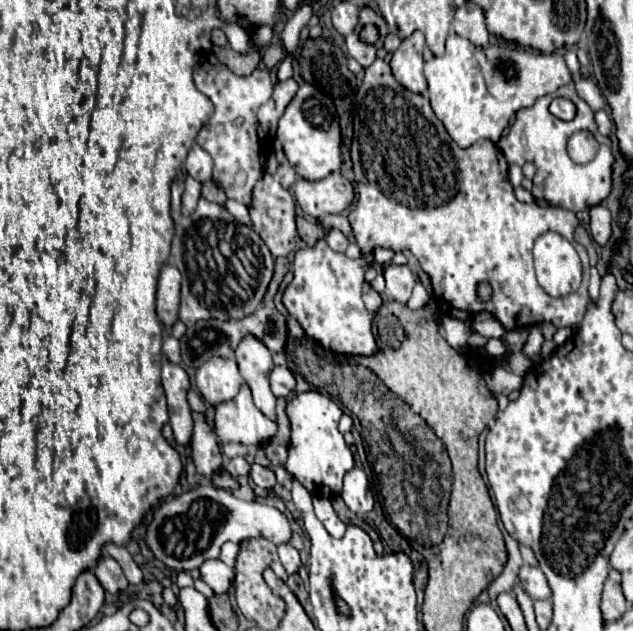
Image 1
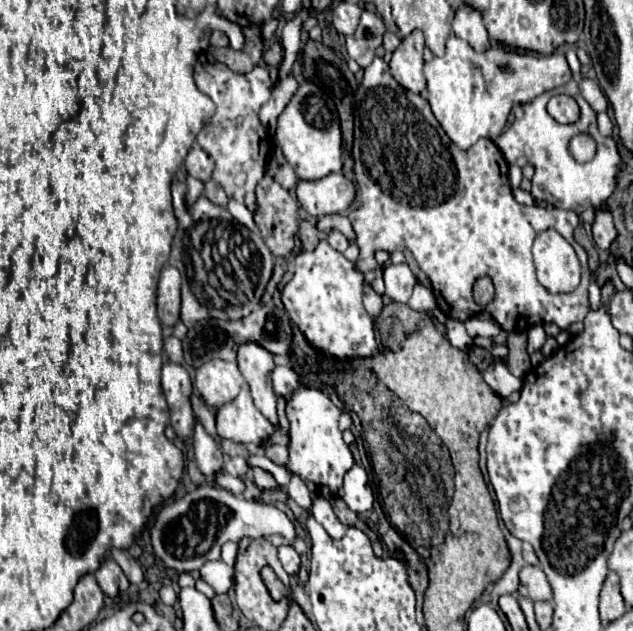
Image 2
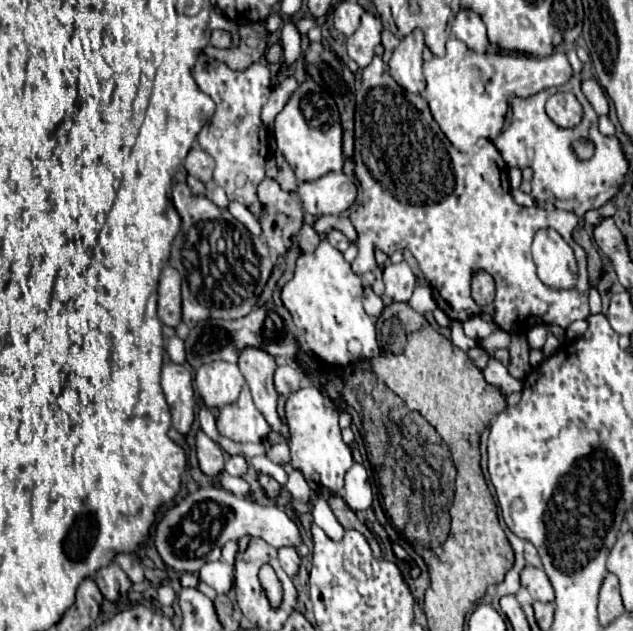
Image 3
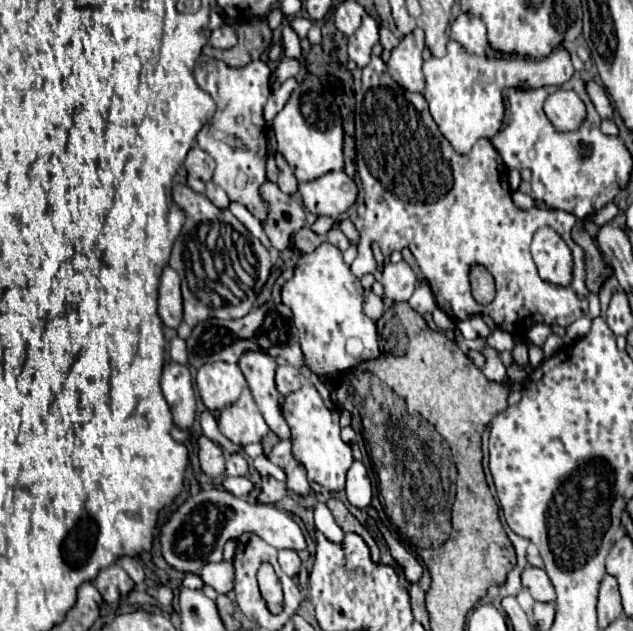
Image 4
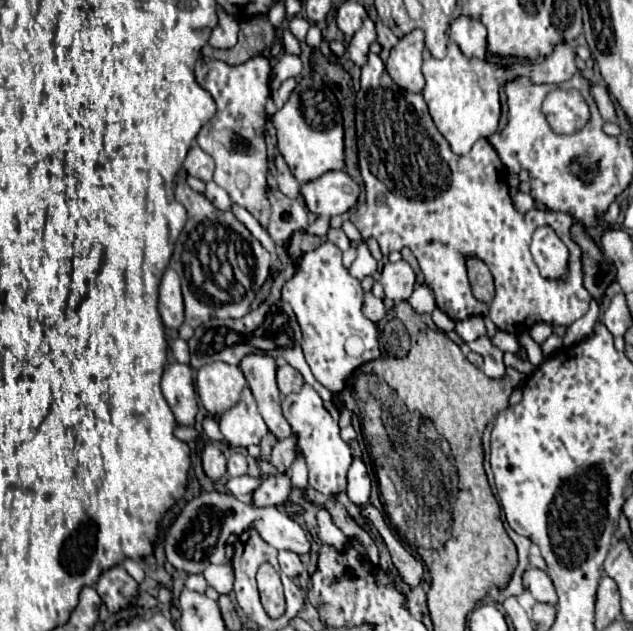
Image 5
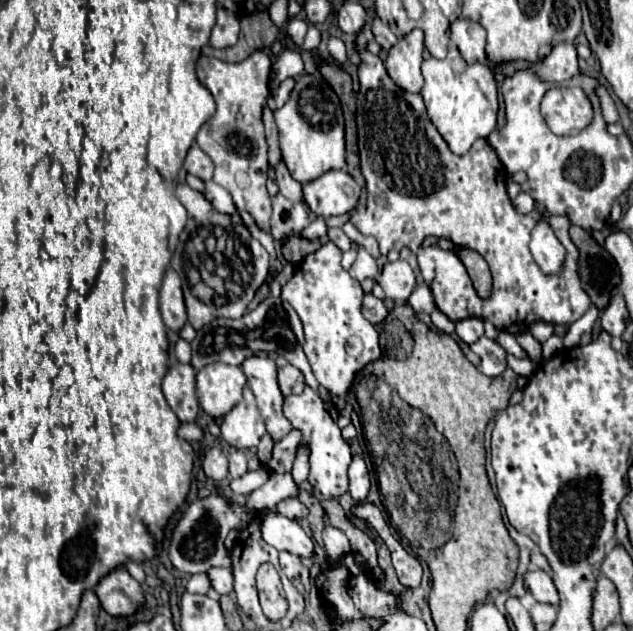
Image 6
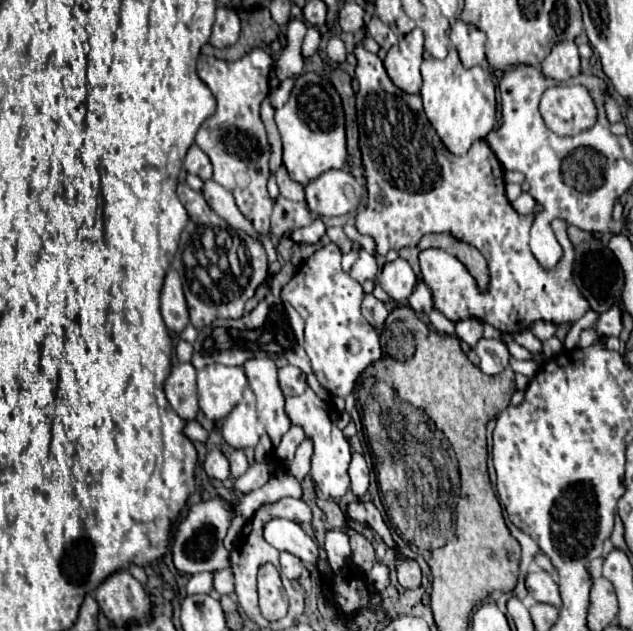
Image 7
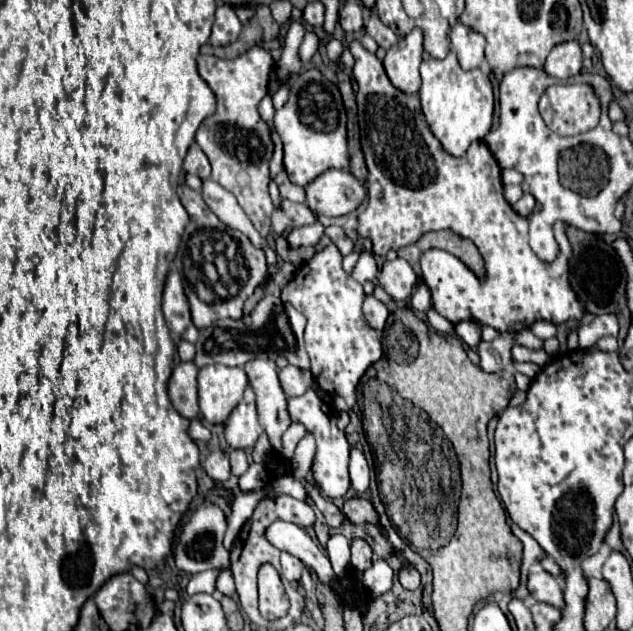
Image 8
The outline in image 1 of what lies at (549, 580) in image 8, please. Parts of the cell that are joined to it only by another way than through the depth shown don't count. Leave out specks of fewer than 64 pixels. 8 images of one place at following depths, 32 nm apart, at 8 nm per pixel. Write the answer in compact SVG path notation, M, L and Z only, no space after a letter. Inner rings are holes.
M524 564L520 568L520 584L532 600L548 600L552 596L552 590L548 588L544 572L536 566Z

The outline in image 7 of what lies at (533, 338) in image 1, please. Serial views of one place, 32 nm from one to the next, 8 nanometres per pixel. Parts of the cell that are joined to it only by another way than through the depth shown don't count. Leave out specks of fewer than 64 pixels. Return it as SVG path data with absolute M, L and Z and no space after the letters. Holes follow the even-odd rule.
M538 320L532 328L532 334L538 338L538 340L548 340L548 338L552 338L554 336L554 332L556 332L556 326L554 324L550 324L550 322L542 322L542 320Z

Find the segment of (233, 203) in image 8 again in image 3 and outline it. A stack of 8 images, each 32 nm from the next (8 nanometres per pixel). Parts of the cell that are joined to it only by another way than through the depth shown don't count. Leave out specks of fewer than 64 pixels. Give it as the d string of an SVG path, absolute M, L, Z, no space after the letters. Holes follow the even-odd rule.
M206 182L206 198L210 198L220 208L226 208L228 206L226 192L218 184L214 184L214 182Z

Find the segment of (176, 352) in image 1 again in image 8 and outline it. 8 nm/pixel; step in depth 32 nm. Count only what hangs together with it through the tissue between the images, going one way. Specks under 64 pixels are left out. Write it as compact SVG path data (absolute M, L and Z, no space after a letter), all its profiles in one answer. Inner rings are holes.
M182 340L182 342L178 344L178 356L180 356L182 362L192 360L192 358L196 356L196 346L190 344L190 342L186 342L186 340Z

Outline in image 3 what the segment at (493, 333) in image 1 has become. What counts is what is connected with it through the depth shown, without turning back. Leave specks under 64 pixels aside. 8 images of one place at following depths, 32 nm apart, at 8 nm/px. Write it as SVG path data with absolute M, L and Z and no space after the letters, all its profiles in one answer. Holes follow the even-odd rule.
M480 316L468 318L466 322L462 322L462 328L464 328L464 334L466 334L468 338L486 338L486 336L490 336L492 332L498 330L496 324L484 322Z

